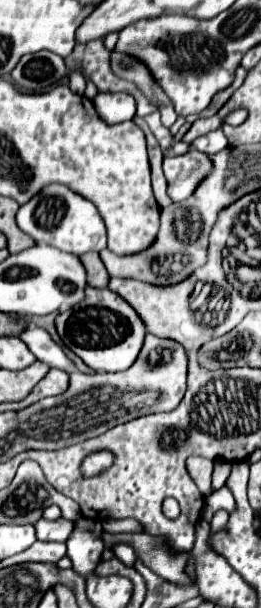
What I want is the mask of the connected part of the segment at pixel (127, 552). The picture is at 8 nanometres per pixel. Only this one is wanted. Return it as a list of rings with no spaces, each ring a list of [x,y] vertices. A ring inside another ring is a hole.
[[[116,545],[116,547],[114,547],[114,555],[116,555],[124,565],[134,565],[134,561],[136,561],[136,553],[130,549],[130,545]]]

